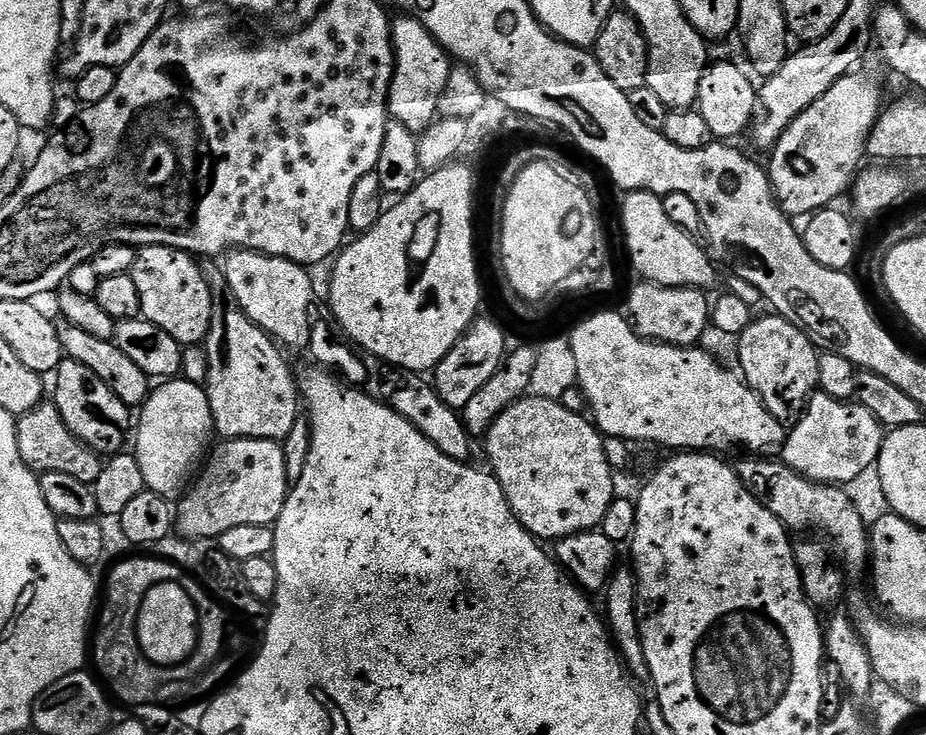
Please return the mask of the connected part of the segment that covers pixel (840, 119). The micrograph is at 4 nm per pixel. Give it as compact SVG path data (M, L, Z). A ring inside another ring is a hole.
M849 74L843 76L818 102L814 102L805 112L798 114L794 122L778 138L778 142L772 149L772 156L766 163L768 181L772 184L772 193L776 196L776 202L789 218L807 218L822 208L835 205L840 195L851 189L861 167L860 159L865 159L868 136L876 124L882 111L880 104L880 88L868 76L856 76Z

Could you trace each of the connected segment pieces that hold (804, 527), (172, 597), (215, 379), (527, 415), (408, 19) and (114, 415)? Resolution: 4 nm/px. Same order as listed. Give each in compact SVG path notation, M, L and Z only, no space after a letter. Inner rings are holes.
M748 458L738 464L741 482L770 510L770 514L784 523L785 528L796 534L808 534L811 528L821 528L828 532L827 539L838 553L839 563L849 577L856 576L870 564L868 554L869 529L864 528L864 520L856 509L856 504L847 496L843 487L834 484L818 484L797 474L782 462L776 464L772 458ZM836 543L836 544L835 544ZM840 551L840 552L839 552ZM852 575L852 576L851 576Z
M176 583L156 584L144 595L136 619L136 637L141 653L151 664L182 664L196 649L198 629L202 620L198 615L198 604L195 604L192 598L192 592L182 590L182 586Z
M205 263L202 268L212 295L212 321L202 347L208 356L206 391L215 435L224 440L279 440L282 442L288 437L290 430L294 430L294 422L302 416L302 396L298 391L298 380L292 377L292 368L284 361L283 354L279 352L281 349L274 343L273 338L251 321L246 313L240 311L239 305L236 304L228 288L223 271L212 264L215 263Z
M529 394L525 396L524 399L517 400L515 404L511 404L511 406L492 423L490 430L483 437L482 443L484 443L485 450L488 451L488 460L492 463L492 465L490 465L490 471L502 486L506 502L512 507L513 516L516 516L520 525L526 529L531 536L535 536L537 540L541 542L547 542L547 540L549 540L549 542L555 542L563 538L563 536L599 529L602 518L606 518L606 510L610 510L610 502L617 495L618 489L616 489L615 482L612 481L614 469L608 465L604 441L605 437L602 435L600 429L596 427L595 423L593 423L587 415L568 409L566 405L562 404L559 400L547 400L535 394Z
M400 14L391 21L392 53L396 68L392 71L392 85L388 91L388 115L406 130L421 134L437 119L439 99L454 67L444 48L410 15Z
M66 358L62 361L55 370L54 379L56 379L54 403L62 414L66 426L70 426L75 436L94 451L101 454L119 453L123 449L120 447L124 444L124 435L127 432L129 435L130 432L129 405L123 404L118 394L114 394L114 390L110 390L110 386L106 386L106 382L102 382L102 378L98 378L98 374L90 370L90 366L82 366L82 362L77 360Z

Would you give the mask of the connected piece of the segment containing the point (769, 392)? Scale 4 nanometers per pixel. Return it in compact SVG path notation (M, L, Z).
M767 314L761 318L753 319L750 326L738 338L740 344L740 368L742 379L766 406L766 410L778 422L795 422L804 414L810 397L818 388L818 362L820 361L818 349L812 339L798 326L794 326L783 316Z

